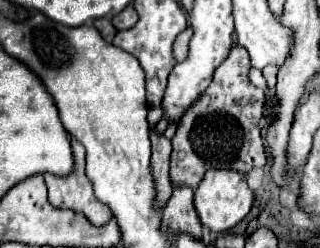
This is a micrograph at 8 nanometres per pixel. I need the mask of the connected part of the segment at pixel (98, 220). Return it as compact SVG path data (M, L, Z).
M71 141L75 155L75 169L67 177L55 177L45 173L45 183L49 189L49 203L57 209L71 209L83 213L89 223L105 225L113 219L113 213L105 203L101 203L93 193L93 183L85 175L85 149L81 143Z

